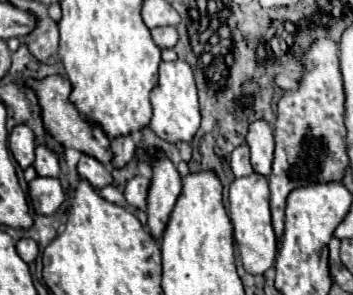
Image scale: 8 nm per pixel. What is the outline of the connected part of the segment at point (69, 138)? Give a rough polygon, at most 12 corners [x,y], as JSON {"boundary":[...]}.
{"boundary":[[26,79],[50,137],[66,149],[112,161],[110,137],[70,101],[72,83]]}

